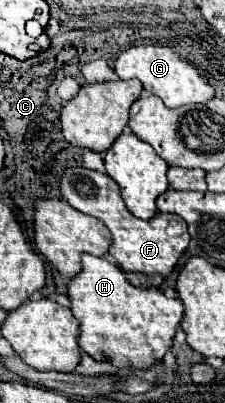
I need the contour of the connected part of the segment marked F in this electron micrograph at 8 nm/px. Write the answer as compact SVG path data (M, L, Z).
M67 168L61 178L61 194L75 210L99 218L111 230L113 244L109 248L109 254L125 272L169 276L189 246L187 224L181 220L181 216L159 212L153 220L135 218L127 210L117 182L107 174L89 168Z

